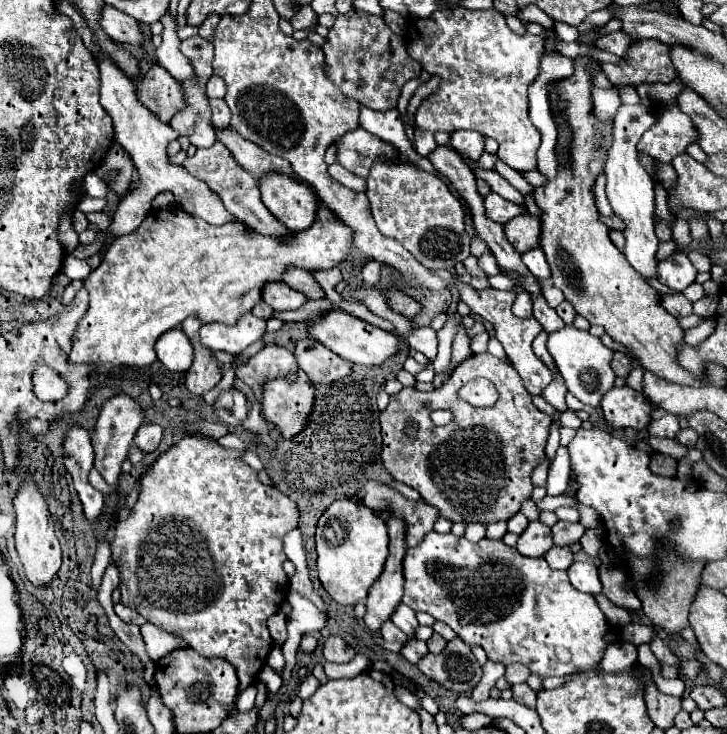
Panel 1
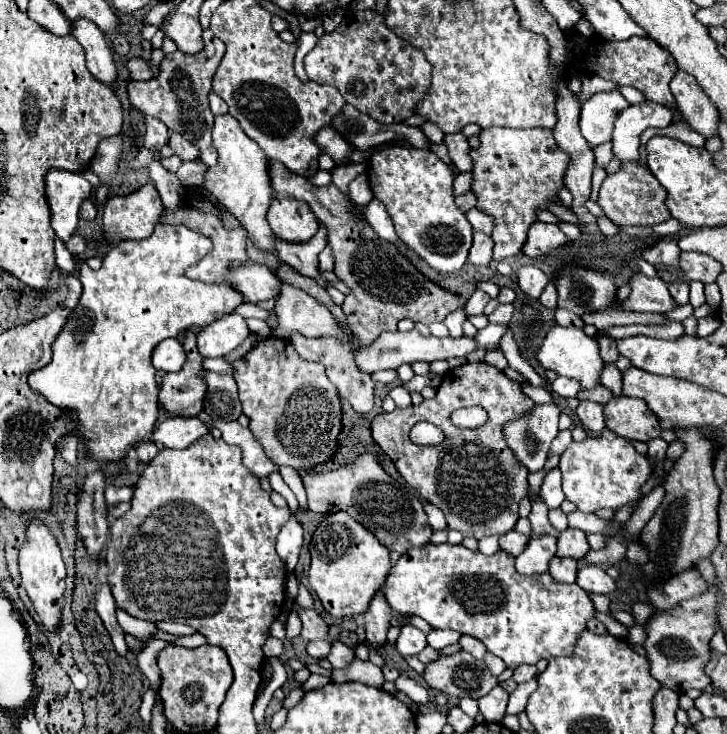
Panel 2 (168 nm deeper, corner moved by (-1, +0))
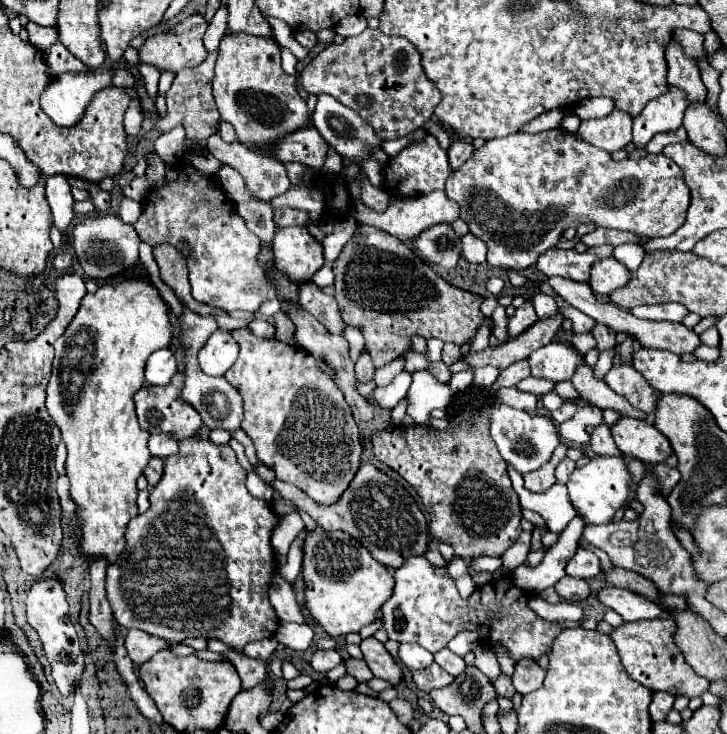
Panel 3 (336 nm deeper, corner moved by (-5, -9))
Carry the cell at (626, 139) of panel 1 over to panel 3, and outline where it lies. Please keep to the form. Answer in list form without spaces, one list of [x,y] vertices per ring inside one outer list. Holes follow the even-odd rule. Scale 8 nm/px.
[[[670,88],[664,96],[654,98],[636,118],[632,128],[632,142],[636,148],[644,148],[654,134],[672,132],[682,126],[686,110],[686,98],[678,94],[678,88]]]

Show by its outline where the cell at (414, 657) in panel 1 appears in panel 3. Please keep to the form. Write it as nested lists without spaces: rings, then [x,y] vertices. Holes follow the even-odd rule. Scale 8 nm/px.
[[[436,662],[424,670],[412,670],[412,678],[416,682],[416,686],[422,690],[422,692],[428,692],[432,688],[442,688],[442,686],[448,686],[454,676],[450,676],[442,666],[438,666]]]

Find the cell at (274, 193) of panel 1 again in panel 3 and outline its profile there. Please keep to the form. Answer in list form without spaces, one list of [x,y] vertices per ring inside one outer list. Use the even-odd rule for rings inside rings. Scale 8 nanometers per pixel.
[[[306,226],[278,228],[274,242],[274,260],[278,270],[284,270],[290,280],[306,282],[322,268],[322,244],[308,232]]]

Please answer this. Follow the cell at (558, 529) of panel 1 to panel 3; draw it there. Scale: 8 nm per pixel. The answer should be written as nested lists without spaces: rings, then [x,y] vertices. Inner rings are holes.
[[[578,548],[574,558],[570,558],[568,566],[566,566],[566,574],[568,576],[576,576],[576,578],[592,578],[596,574],[600,574],[600,560],[594,552]]]

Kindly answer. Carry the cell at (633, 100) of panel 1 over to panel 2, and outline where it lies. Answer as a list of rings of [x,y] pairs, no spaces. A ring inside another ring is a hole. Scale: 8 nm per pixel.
[[[586,75],[584,79],[582,79],[582,91],[578,93],[578,103],[582,105],[586,99],[590,99],[594,93],[598,93],[598,91],[610,91],[610,89],[616,89],[618,85],[616,83],[612,83],[612,81],[606,81],[606,79],[602,79],[602,77],[598,77],[598,75]]]

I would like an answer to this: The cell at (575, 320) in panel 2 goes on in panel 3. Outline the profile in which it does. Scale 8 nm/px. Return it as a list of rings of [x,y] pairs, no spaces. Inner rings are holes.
[[[588,332],[588,334],[572,334],[572,344],[582,350],[584,354],[590,350],[590,348],[596,348],[596,340],[594,336]]]

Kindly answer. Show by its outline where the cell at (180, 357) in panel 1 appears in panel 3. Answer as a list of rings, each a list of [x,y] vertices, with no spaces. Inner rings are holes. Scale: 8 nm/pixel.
[[[170,348],[156,350],[146,362],[146,382],[148,384],[168,384],[176,374],[176,356]]]

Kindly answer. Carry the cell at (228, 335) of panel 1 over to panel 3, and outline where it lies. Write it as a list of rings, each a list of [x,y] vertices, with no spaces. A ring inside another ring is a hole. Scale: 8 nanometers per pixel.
[[[216,330],[198,352],[200,368],[208,376],[224,376],[224,372],[236,362],[236,358],[238,342],[234,340],[232,332],[226,330]]]

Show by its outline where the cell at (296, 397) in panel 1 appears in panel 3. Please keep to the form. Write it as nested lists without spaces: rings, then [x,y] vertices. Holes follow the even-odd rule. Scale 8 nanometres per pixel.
[[[234,330],[240,356],[224,378],[244,398],[242,430],[252,438],[256,456],[276,472],[278,480],[304,490],[320,504],[340,498],[360,468],[358,426],[342,392],[300,346],[260,340],[248,330]]]

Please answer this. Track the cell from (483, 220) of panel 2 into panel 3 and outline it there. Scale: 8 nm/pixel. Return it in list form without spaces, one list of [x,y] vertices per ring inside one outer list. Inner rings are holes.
[[[464,234],[462,236],[462,244],[464,244],[464,258],[472,264],[482,264],[486,262],[486,242],[482,242],[480,238],[476,238],[474,234]]]

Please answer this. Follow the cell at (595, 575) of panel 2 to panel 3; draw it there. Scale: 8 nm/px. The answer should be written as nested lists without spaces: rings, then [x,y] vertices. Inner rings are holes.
[[[604,586],[596,592],[596,598],[608,606],[610,610],[616,610],[624,622],[634,620],[648,620],[662,616],[662,610],[658,610],[656,602],[650,602],[648,598],[640,598],[638,594],[630,590],[622,590],[616,586]]]

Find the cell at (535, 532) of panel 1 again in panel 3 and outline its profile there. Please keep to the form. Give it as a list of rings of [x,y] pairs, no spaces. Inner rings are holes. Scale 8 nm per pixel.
[[[572,518],[554,546],[548,548],[544,560],[538,566],[522,564],[512,572],[514,583],[528,594],[538,594],[544,588],[554,586],[566,575],[566,562],[574,556],[578,540],[582,536],[582,518]]]

